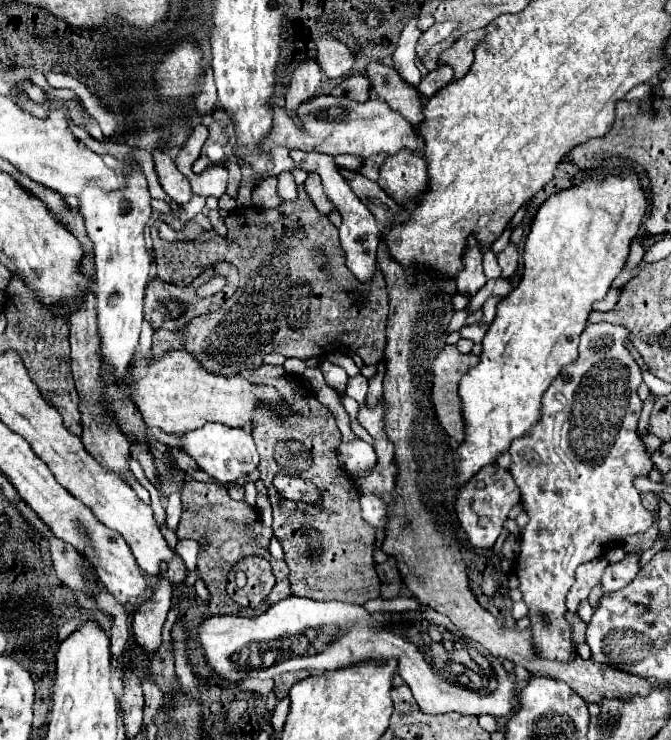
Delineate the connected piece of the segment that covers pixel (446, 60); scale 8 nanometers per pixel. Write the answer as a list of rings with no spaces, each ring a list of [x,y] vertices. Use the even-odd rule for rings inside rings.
[[[475,30],[475,32],[467,32],[463,34],[449,50],[445,50],[439,58],[439,64],[451,64],[455,70],[455,80],[463,78],[467,74],[467,70],[473,64],[473,50],[479,42],[485,40],[485,30]]]

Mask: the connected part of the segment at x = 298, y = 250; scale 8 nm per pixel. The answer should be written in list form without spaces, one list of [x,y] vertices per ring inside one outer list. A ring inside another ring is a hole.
[[[299,186],[299,196],[297,196],[297,200],[293,200],[293,202],[283,202],[281,206],[277,206],[277,208],[273,208],[273,210],[257,210],[257,208],[235,208],[235,210],[239,210],[239,212],[233,212],[233,214],[229,214],[227,218],[225,218],[225,226],[227,226],[227,236],[219,236],[213,228],[211,230],[207,230],[207,232],[203,232],[201,236],[197,236],[195,240],[189,240],[189,242],[165,242],[165,240],[161,240],[159,236],[157,236],[157,230],[155,228],[151,228],[151,236],[153,236],[153,250],[155,250],[155,260],[157,260],[157,268],[159,268],[159,276],[161,278],[169,278],[169,262],[189,262],[189,264],[179,264],[179,270],[175,270],[177,274],[173,274],[173,278],[183,278],[183,280],[191,280],[193,278],[193,274],[197,272],[199,274],[199,270],[201,268],[209,268],[209,266],[213,266],[213,264],[217,264],[217,262],[235,262],[235,268],[243,268],[243,276],[245,276],[245,288],[239,288],[227,302],[223,302],[221,304],[221,308],[219,310],[215,310],[215,312],[211,312],[211,314],[205,314],[205,316],[199,316],[199,318],[193,318],[187,326],[183,326],[183,328],[179,328],[179,330],[155,330],[155,334],[153,334],[153,358],[157,360],[157,358],[161,358],[161,356],[165,356],[169,350],[185,350],[185,352],[189,352],[189,354],[193,354],[195,356],[195,360],[207,370],[207,372],[211,372],[211,374],[217,374],[217,376],[237,376],[239,372],[243,372],[243,370],[255,370],[255,368],[259,368],[261,364],[263,364],[263,356],[265,354],[271,354],[271,352],[279,352],[279,354],[283,354],[283,356],[295,356],[295,358],[301,358],[301,360],[309,360],[309,358],[319,358],[319,356],[329,356],[331,352],[335,352],[335,350],[339,350],[339,348],[347,348],[347,350],[355,350],[355,352],[359,352],[359,356],[363,358],[363,362],[365,364],[377,364],[381,358],[383,358],[383,350],[385,350],[385,320],[387,320],[387,310],[389,310],[389,298],[387,298],[387,292],[385,292],[385,280],[383,280],[383,276],[381,276],[381,272],[377,270],[375,272],[375,278],[371,280],[371,286],[367,286],[369,290],[367,290],[367,302],[363,302],[361,306],[355,306],[355,302],[351,302],[351,298],[347,296],[347,292],[363,292],[365,288],[363,288],[363,284],[355,278],[355,274],[345,266],[345,252],[343,252],[343,248],[341,248],[341,244],[339,244],[339,232],[337,232],[337,228],[329,222],[329,218],[325,216],[325,214],[321,214],[315,206],[313,206],[313,202],[305,196],[305,190]],[[315,250],[321,250],[325,256],[327,256],[327,272],[325,270],[319,270],[319,266],[315,266],[315,262],[313,262],[313,254],[315,254]]]

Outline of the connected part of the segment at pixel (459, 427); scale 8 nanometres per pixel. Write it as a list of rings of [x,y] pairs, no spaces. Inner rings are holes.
[[[445,346],[435,358],[431,388],[433,408],[443,430],[457,442],[463,440],[463,418],[459,416],[457,382],[471,366],[477,364],[477,360],[479,358],[475,354],[461,354],[455,346]]]

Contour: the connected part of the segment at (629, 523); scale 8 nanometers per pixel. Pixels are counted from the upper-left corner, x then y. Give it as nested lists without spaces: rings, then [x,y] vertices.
[[[597,322],[597,324],[587,324],[587,328],[583,330],[581,334],[581,344],[579,344],[579,358],[573,366],[567,366],[563,368],[563,372],[551,382],[551,386],[547,388],[547,392],[543,394],[543,418],[541,422],[535,424],[535,428],[531,428],[523,438],[517,438],[511,442],[511,448],[509,448],[509,454],[511,454],[511,476],[515,478],[515,484],[521,492],[521,506],[523,510],[529,514],[529,522],[527,526],[521,530],[521,550],[515,558],[515,576],[519,578],[519,592],[523,594],[523,602],[527,604],[529,608],[529,620],[531,620],[531,642],[533,642],[533,650],[535,650],[535,656],[539,658],[545,658],[545,660],[557,660],[557,662],[571,662],[575,660],[579,654],[577,654],[577,646],[573,642],[573,636],[571,636],[571,624],[567,622],[565,618],[565,594],[569,592],[569,588],[573,586],[575,582],[575,570],[579,564],[583,562],[589,562],[589,560],[595,560],[595,558],[601,558],[611,546],[617,546],[625,536],[631,536],[631,534],[639,534],[639,532],[645,532],[653,526],[653,516],[649,514],[647,508],[643,508],[641,504],[641,494],[639,490],[635,488],[633,480],[637,476],[649,476],[649,470],[655,466],[653,460],[651,460],[651,454],[647,452],[645,444],[641,442],[641,438],[637,436],[637,420],[639,420],[639,414],[641,414],[641,406],[643,402],[639,400],[637,396],[637,388],[639,384],[643,382],[641,378],[641,368],[639,364],[635,362],[635,358],[631,356],[631,352],[627,350],[627,342],[629,340],[629,330],[625,326],[617,326],[617,324],[609,324],[609,322]]]

